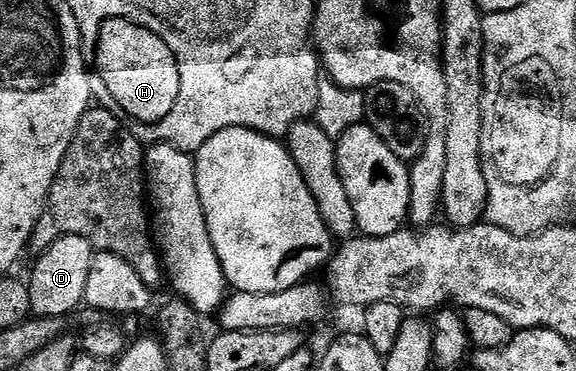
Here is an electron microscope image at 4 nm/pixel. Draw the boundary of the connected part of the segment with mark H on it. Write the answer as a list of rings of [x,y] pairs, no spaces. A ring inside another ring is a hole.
[[[108,19],[96,33],[96,68],[113,100],[142,126],[158,124],[172,112],[180,94],[180,72],[175,56],[156,34],[126,19]]]

